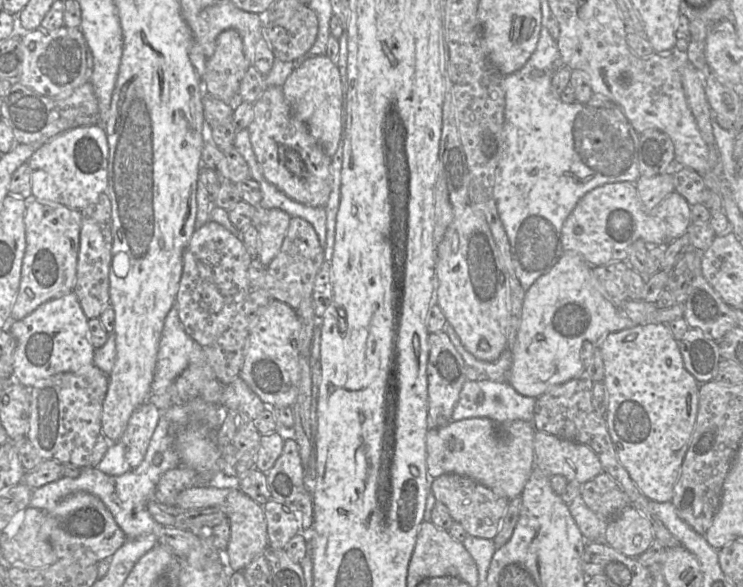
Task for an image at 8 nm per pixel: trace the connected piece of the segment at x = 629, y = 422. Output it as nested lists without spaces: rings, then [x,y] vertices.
[[[639,324],[612,332],[598,346],[604,362],[603,383],[608,400],[604,417],[618,460],[650,501],[670,502],[695,427],[700,383],[684,367],[679,342],[666,324]]]

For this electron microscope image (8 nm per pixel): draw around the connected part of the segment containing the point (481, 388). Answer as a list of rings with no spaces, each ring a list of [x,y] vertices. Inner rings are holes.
[[[488,379],[467,380],[453,410],[452,420],[485,417],[491,419],[497,425],[516,420],[533,423],[535,404],[535,398],[519,394],[508,382],[494,382]]]

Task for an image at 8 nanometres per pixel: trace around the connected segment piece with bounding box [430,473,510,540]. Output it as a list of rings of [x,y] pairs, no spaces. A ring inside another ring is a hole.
[[[447,473],[430,482],[430,490],[438,502],[449,510],[454,521],[460,523],[470,536],[493,540],[506,516],[509,500],[472,478]]]

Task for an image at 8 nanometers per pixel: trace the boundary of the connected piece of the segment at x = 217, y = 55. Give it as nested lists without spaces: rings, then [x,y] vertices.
[[[234,29],[224,30],[216,39],[214,54],[206,61],[205,73],[201,78],[204,93],[227,104],[235,104],[235,101],[239,100],[241,81],[249,67],[249,62],[244,55],[243,42],[240,34]]]

